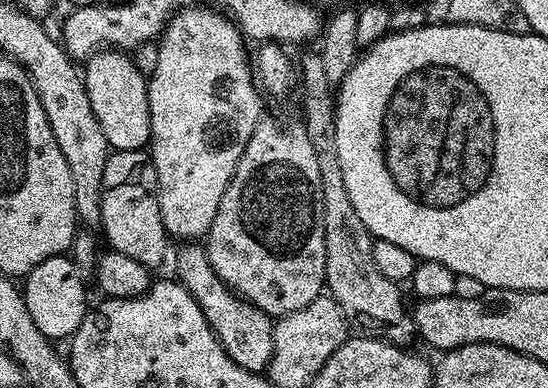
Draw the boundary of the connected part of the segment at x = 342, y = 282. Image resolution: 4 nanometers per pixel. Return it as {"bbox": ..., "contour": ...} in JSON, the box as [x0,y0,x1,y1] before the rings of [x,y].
{"bbox":[298,49,416,345],"contour":[[[318,49],[305,51],[301,60],[298,59],[299,67],[299,90],[301,94],[301,106],[303,108],[303,125],[305,134],[311,140],[315,150],[316,160],[319,163],[320,183],[323,184],[324,198],[324,234],[325,234],[325,282],[326,289],[330,297],[335,299],[343,312],[346,321],[361,330],[362,333],[372,337],[384,338],[386,341],[397,345],[408,345],[409,340],[416,335],[416,326],[413,322],[412,313],[408,305],[405,306],[401,288],[398,283],[391,281],[387,276],[383,276],[382,270],[374,262],[372,234],[355,212],[354,205],[351,204],[347,194],[347,188],[343,181],[343,168],[339,162],[338,145],[335,143],[336,105],[333,101],[330,84],[325,77],[324,65],[321,53]]]}

